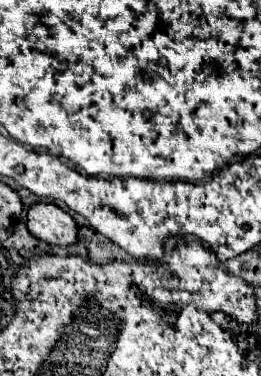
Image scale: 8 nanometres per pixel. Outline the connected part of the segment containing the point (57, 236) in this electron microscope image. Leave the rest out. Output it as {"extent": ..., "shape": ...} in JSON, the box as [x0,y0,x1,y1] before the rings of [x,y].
{"extent":[28,203,78,245],"shape":[[[34,203],[28,209],[28,231],[50,245],[74,245],[78,227],[74,219],[52,203]]]}

